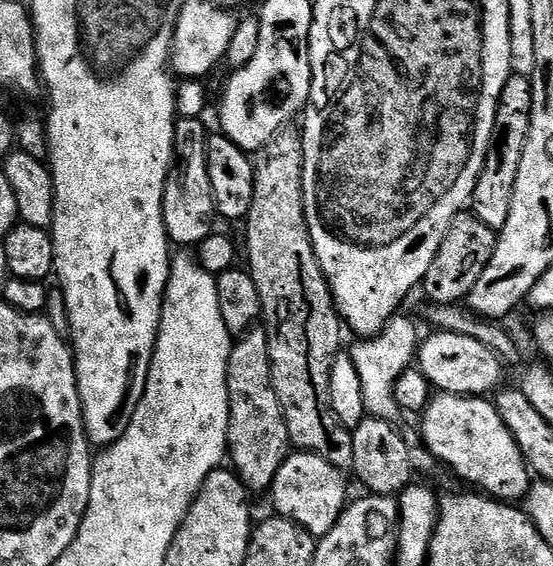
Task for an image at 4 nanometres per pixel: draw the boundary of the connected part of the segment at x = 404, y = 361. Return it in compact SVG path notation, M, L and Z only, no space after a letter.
M394 315L381 333L370 339L358 340L348 352L353 363L356 364L356 370L360 372L367 417L388 420L395 424L400 422L399 418L404 414L396 402L395 384L403 372L413 365L420 345L417 326L404 315Z

